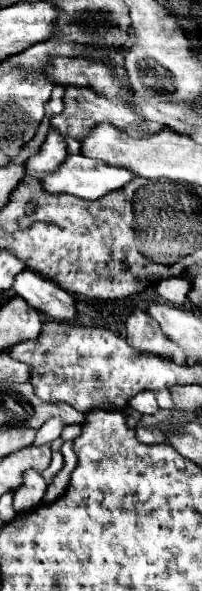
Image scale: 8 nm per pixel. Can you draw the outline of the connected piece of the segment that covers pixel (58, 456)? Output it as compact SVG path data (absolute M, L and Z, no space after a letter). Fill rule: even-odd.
M54 451L54 453L52 453L50 464L42 472L42 476L48 485L50 485L52 477L54 477L54 475L60 471L60 467L62 467L62 453L60 453L60 451Z

